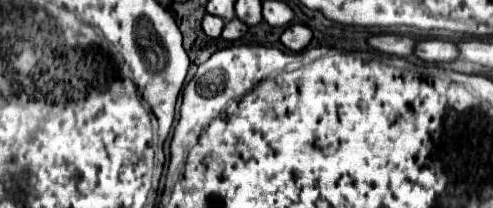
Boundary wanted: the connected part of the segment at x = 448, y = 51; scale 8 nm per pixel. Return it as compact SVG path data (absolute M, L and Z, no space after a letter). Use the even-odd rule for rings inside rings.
M419 39L413 53L427 63L449 63L459 59L459 55L455 55L455 43L441 39Z

